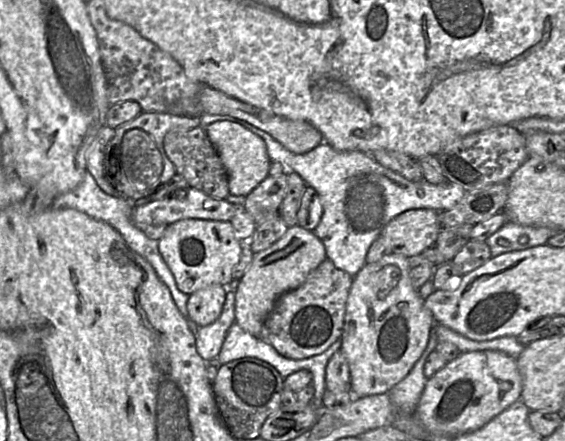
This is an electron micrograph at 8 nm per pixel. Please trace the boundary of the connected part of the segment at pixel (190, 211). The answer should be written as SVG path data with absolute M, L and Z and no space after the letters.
M189 187L181 197L151 201L142 205L134 205L132 221L148 238L159 241L165 230L173 223L184 219L203 219L229 221L240 210L240 207L224 199L214 199L202 191Z

